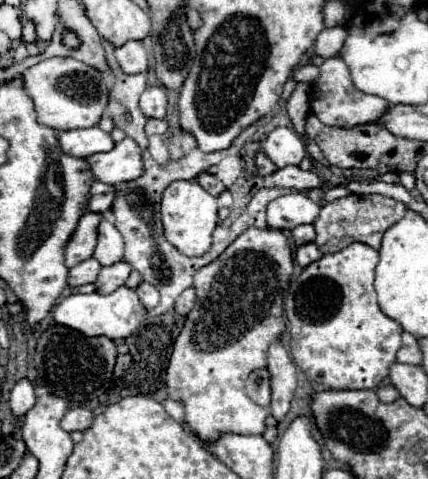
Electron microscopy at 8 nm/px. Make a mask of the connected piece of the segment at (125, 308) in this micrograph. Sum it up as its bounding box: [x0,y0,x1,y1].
[53,286,147,340]

